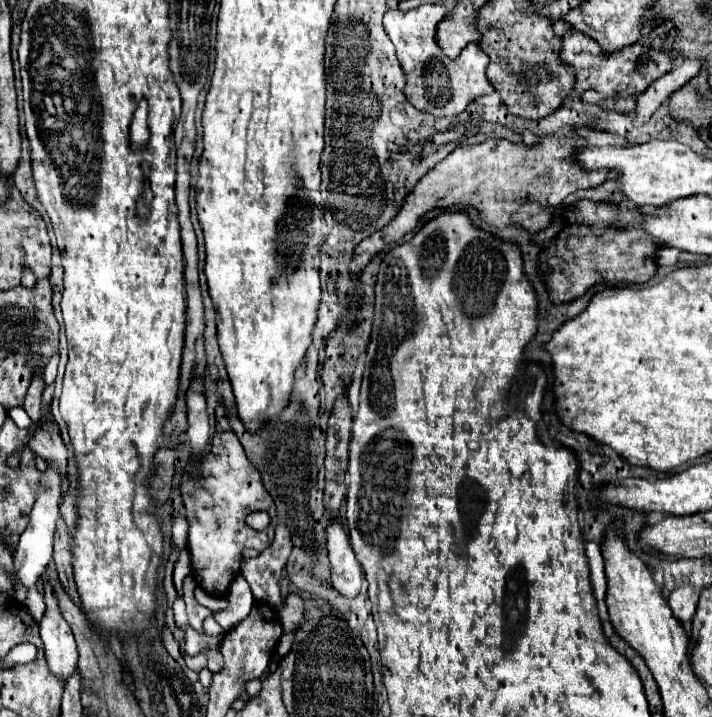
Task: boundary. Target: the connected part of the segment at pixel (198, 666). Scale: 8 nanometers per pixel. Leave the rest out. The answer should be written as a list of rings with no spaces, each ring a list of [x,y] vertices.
[[[203,650],[203,652],[199,652],[197,656],[185,656],[185,664],[187,664],[191,670],[201,672],[203,668],[207,668],[207,652],[209,652],[209,650]]]

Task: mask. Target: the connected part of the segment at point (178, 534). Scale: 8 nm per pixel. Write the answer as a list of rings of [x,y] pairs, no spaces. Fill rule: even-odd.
[[[177,516],[173,524],[173,544],[175,544],[177,554],[181,554],[181,550],[185,550],[187,546],[187,522],[183,516]]]

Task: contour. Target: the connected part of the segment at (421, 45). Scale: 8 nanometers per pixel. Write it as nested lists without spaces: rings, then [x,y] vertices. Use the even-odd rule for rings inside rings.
[[[425,4],[409,12],[389,10],[383,20],[385,32],[395,44],[397,58],[407,74],[407,86],[405,86],[407,100],[419,110],[431,112],[433,116],[455,116],[463,112],[467,104],[473,102],[477,96],[491,94],[495,90],[485,74],[489,58],[477,44],[471,44],[469,50],[463,50],[461,58],[455,60],[445,58],[445,52],[439,48],[435,40],[435,32],[439,22],[445,20],[447,14],[449,10],[441,4]]]

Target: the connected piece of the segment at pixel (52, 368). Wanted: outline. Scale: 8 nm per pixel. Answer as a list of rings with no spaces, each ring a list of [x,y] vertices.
[[[55,354],[53,358],[49,361],[49,364],[45,367],[45,372],[43,373],[43,378],[46,386],[51,385],[54,383],[57,371],[58,371],[58,363],[59,363],[60,356],[59,354]]]

